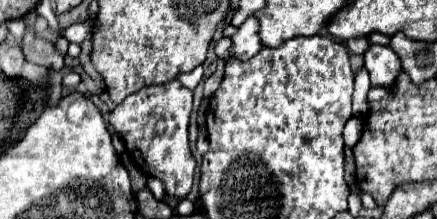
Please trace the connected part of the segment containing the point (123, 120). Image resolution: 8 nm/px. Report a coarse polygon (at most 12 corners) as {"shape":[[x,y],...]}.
{"shape":[[178,80],[110,114],[136,166],[186,196],[192,92]]}

